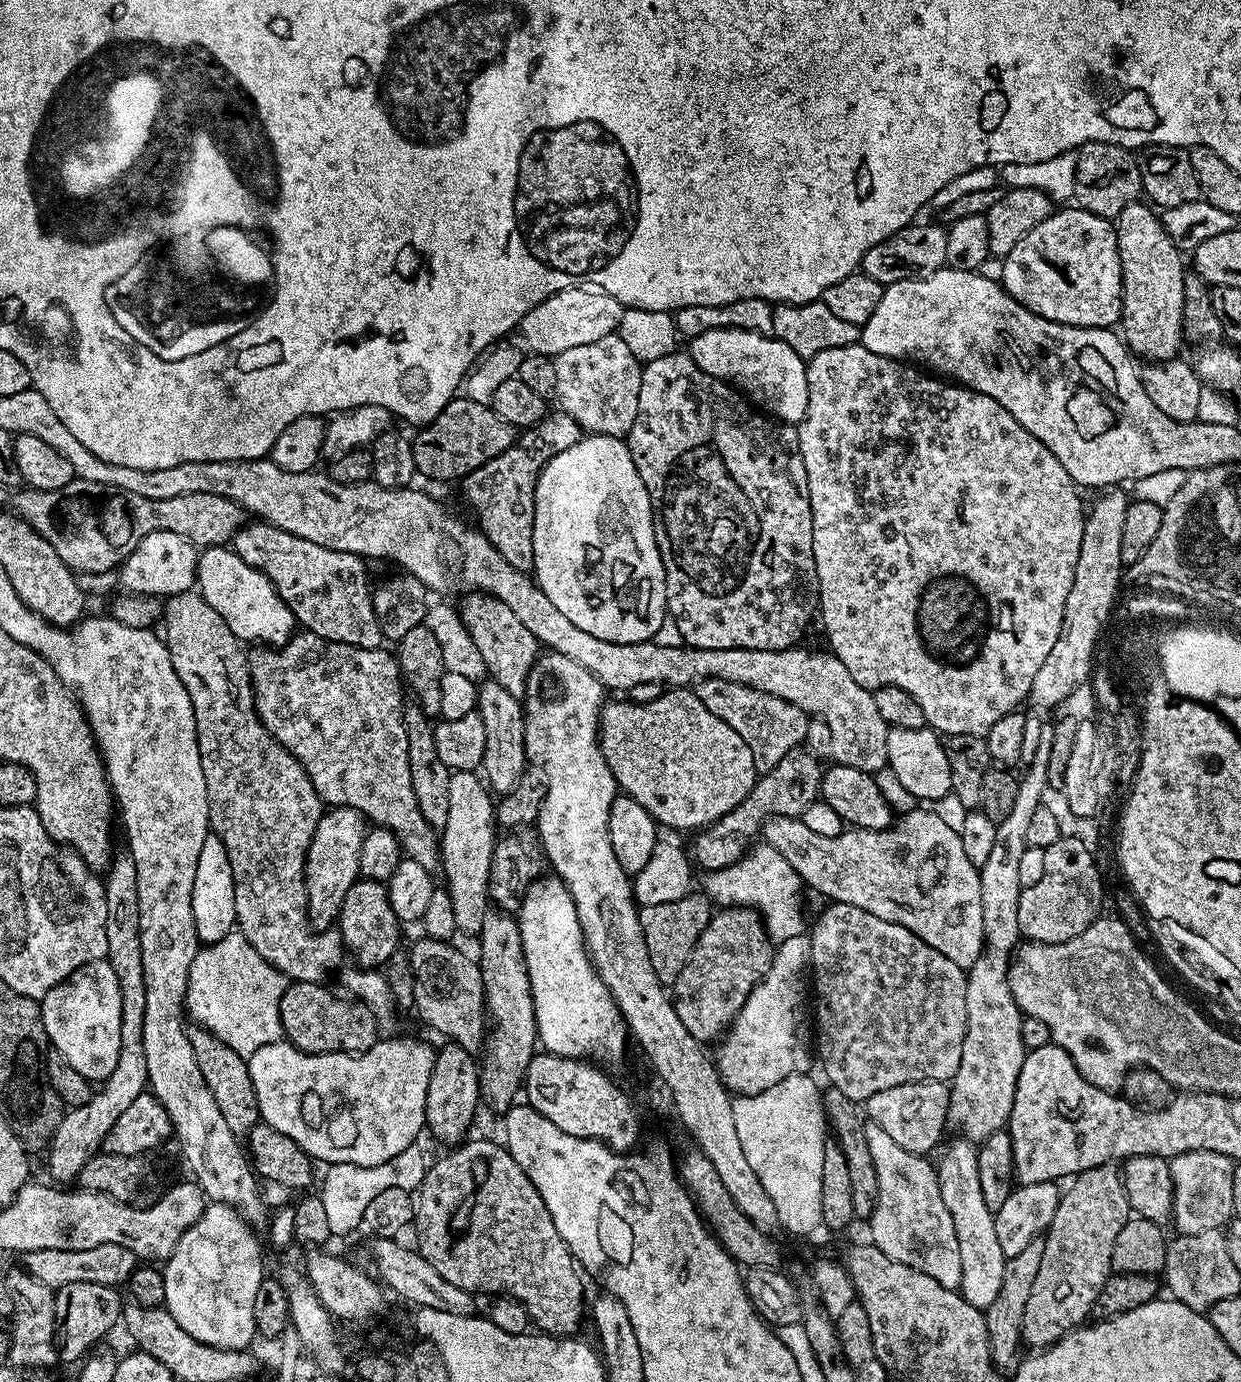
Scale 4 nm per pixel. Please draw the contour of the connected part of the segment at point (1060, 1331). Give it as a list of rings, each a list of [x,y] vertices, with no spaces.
[[[1103,1164],[1079,1173],[1069,1183],[1073,1184],[1069,1188],[1065,1187],[1060,1193],[1058,1210],[1054,1210],[1054,1218],[1044,1236],[1042,1262],[1034,1278],[1034,1287],[1030,1290],[1030,1298],[1026,1302],[1026,1314],[1022,1318],[1022,1340],[1027,1347],[1028,1344],[1032,1347],[1029,1349],[1049,1348],[1051,1344],[1058,1343],[1067,1332],[1081,1327],[1092,1316],[1098,1290],[1102,1290],[1109,1276],[1113,1275],[1114,1238],[1118,1238],[1122,1226],[1130,1219],[1124,1178],[1117,1169],[1116,1172],[1114,1169],[1112,1164]]]

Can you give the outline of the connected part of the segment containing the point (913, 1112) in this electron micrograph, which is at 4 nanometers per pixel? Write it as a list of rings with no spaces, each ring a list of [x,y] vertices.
[[[925,1080],[918,1084],[890,1086],[890,1090],[878,1090],[866,1101],[866,1116],[871,1123],[882,1126],[902,1150],[910,1150],[915,1156],[931,1153],[948,1124],[949,1085],[943,1080]]]

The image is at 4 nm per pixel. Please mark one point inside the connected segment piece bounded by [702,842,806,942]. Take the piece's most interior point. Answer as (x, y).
(762, 879)

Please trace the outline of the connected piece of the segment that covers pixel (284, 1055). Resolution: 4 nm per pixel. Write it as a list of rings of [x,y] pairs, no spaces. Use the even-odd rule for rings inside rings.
[[[380,1038],[370,1050],[359,1054],[314,1054],[298,1050],[287,1042],[277,1042],[262,1046],[262,1050],[254,1050],[247,1062],[263,1123],[274,1126],[274,1130],[286,1134],[286,1138],[294,1138],[313,1161],[369,1168],[390,1162],[390,1158],[415,1145],[416,1135],[425,1131],[426,1090],[430,1086],[436,1053],[435,1047],[420,1040]]]

